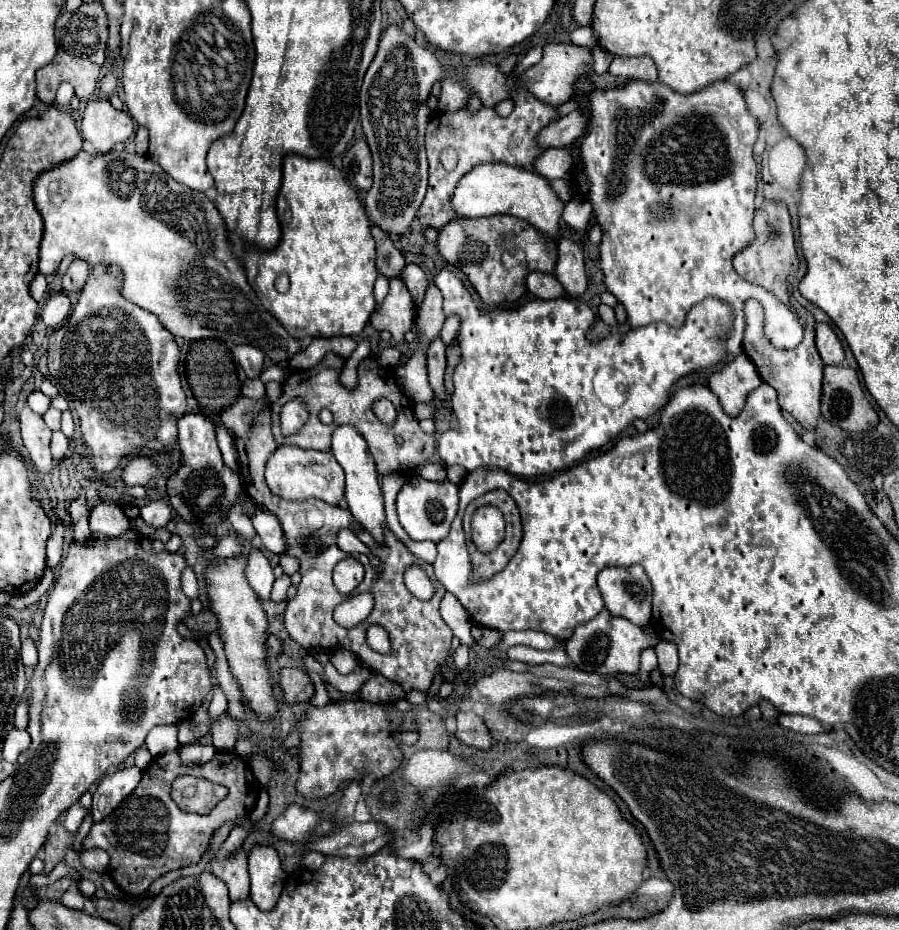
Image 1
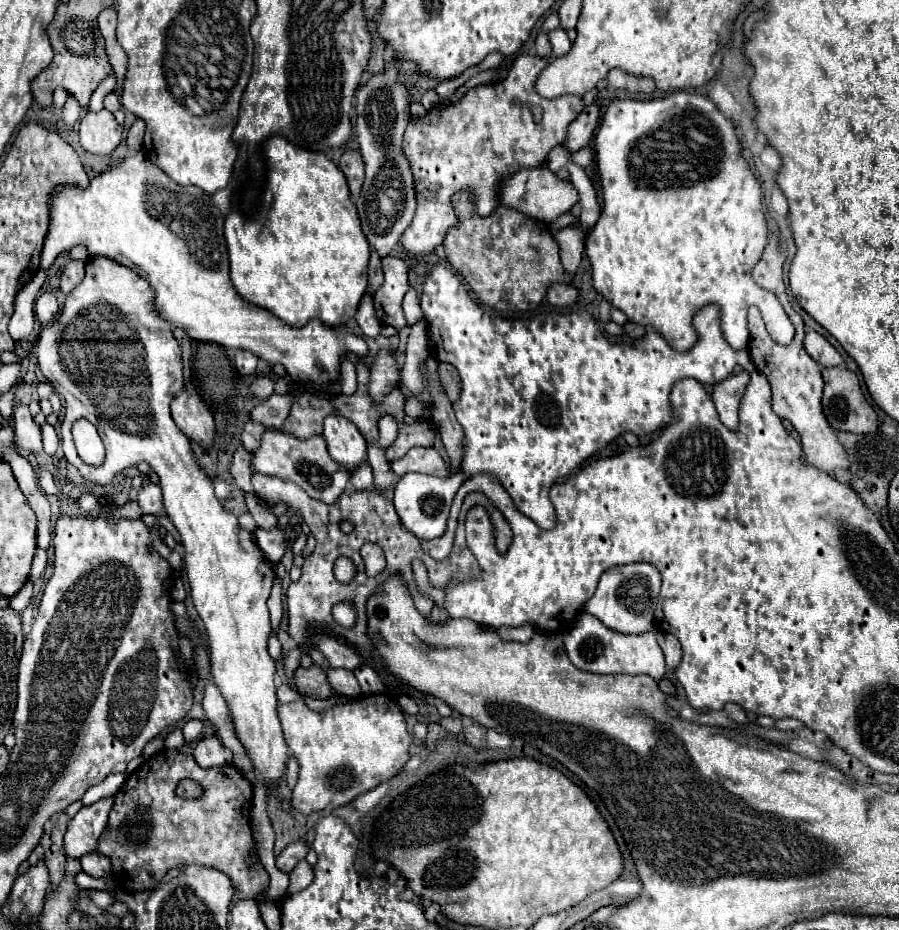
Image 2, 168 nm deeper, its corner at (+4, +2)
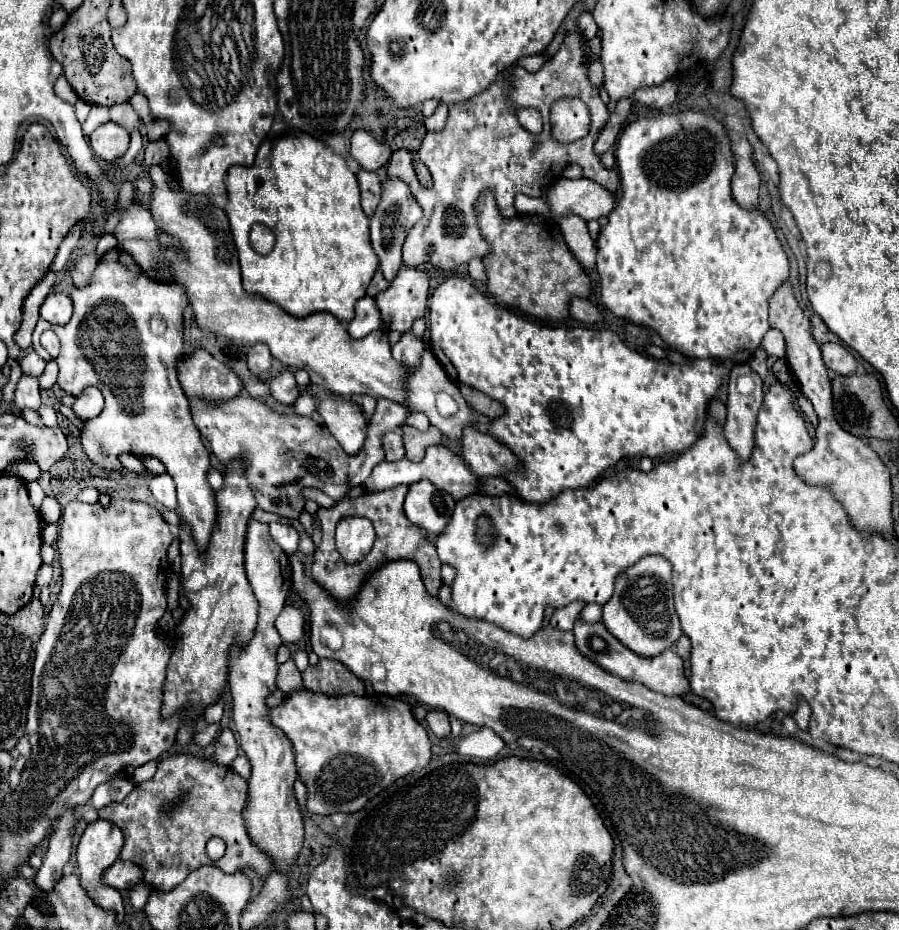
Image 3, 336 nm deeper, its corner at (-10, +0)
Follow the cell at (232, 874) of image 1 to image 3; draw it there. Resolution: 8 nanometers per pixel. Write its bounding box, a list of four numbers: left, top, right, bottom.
[99,754,275,890]

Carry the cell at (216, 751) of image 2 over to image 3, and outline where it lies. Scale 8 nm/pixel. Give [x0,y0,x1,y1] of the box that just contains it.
[213,728,239,766]

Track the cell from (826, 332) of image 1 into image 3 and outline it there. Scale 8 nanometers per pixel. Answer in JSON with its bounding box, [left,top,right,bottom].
[821,342,857,376]

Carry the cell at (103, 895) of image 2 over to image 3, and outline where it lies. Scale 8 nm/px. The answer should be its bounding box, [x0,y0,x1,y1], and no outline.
[127,884,151,910]

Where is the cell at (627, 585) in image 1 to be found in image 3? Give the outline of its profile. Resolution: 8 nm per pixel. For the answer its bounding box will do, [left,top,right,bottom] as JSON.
[601,556,681,656]

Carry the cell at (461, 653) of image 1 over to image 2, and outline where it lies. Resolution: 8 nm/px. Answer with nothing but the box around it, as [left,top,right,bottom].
[497,624,535,642]

